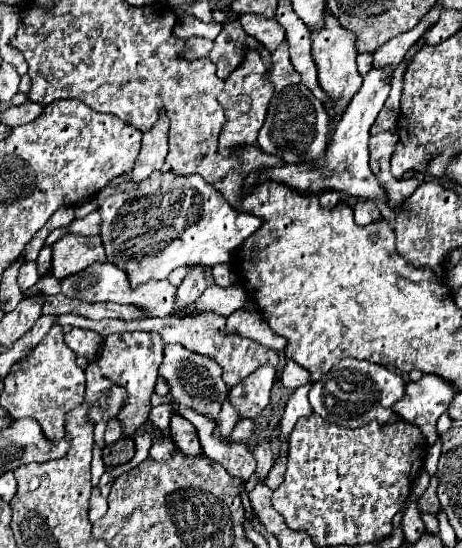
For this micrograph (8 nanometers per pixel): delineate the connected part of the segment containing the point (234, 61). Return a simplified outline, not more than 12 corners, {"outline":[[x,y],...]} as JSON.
{"outline":[[238,19],[226,23],[210,59],[226,79],[246,49],[258,49],[266,67],[270,53],[248,37]]}

